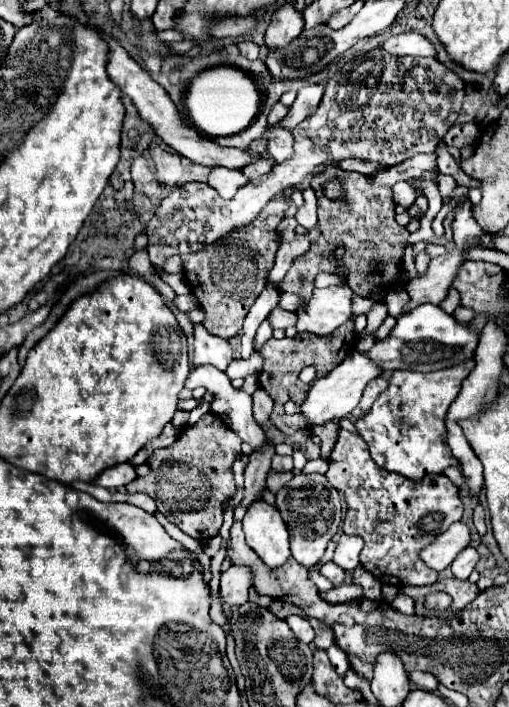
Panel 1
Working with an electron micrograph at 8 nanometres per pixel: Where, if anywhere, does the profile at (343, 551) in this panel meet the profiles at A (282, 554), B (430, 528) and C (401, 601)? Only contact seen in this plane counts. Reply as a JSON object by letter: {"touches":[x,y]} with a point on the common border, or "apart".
{"A":"apart","B":{"touches":[362,540]},"C":"apart"}

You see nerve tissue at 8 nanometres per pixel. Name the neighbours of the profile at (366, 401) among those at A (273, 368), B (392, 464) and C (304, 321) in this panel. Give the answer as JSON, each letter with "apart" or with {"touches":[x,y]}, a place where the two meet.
{"A":"apart","B":{"touches":[374,400]},"C":"apart"}

